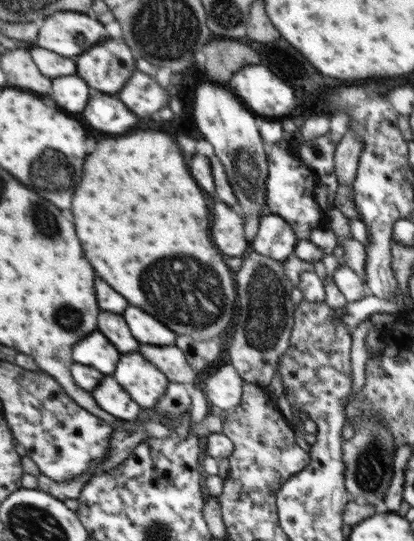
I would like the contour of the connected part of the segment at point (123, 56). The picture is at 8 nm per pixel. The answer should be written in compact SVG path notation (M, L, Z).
M123 37L104 39L95 46L90 47L82 55L75 58L76 62L76 75L84 79L88 87L94 90L101 91L102 93L117 95L122 89L122 86L128 82L130 74L136 68L136 59L130 51L127 43L124 43Z

